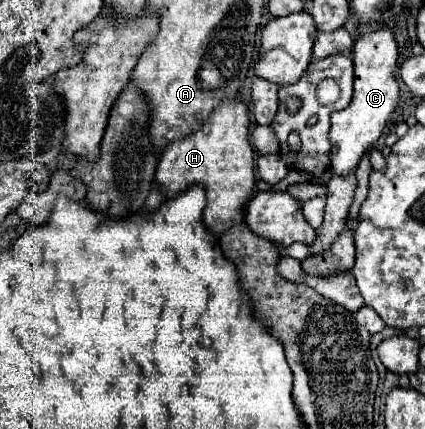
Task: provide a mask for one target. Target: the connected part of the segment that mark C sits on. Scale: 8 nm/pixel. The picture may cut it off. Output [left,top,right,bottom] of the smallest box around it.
[330,26,400,174]

